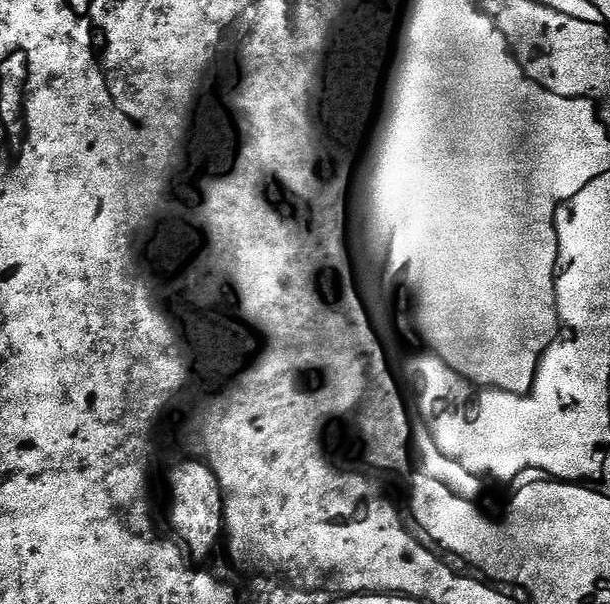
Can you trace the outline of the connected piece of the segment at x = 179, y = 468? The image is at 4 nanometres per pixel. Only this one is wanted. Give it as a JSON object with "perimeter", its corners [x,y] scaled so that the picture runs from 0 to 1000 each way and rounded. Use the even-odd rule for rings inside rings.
{"perimeter":[[[298,762],[285,770],[274,791],[280,821],[280,868],[311,914],[323,925],[341,929],[354,909],[357,868],[364,858],[364,808],[357,793],[344,788],[339,772],[331,767]]]}

